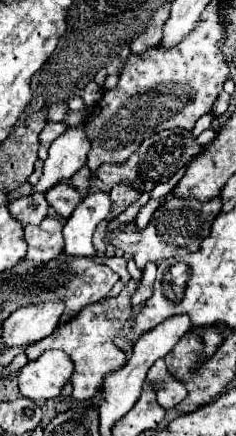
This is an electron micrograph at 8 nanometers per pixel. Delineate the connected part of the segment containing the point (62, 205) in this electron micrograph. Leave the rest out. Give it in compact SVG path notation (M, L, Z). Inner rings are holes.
M61 181L55 187L51 187L45 197L59 217L69 217L73 213L75 205L81 201L77 189L69 181Z

